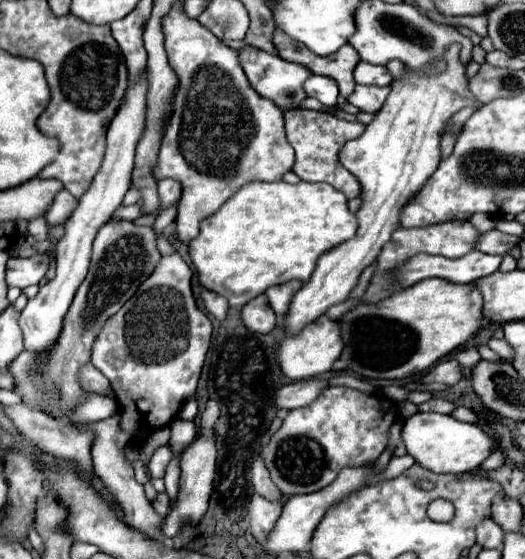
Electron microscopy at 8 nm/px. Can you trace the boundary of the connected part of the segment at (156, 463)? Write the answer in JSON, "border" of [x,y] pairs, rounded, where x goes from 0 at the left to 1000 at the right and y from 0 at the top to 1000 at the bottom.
{"border":[[[322,796],[303,800],[303,803],[291,810],[284,826],[288,852],[293,855],[310,855],[316,835],[322,832],[322,825],[326,825],[326,818],[330,818],[330,810],[326,810]]]}

